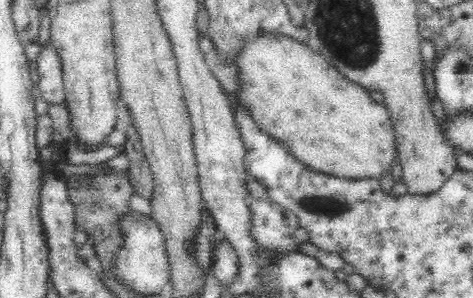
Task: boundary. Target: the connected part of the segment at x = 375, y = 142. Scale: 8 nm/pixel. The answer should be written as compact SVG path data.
M274 31L248 33L231 62L235 67L235 96L262 132L284 145L304 164L318 172L341 177L381 176L390 171L396 152L395 137L384 104L378 104L369 91L350 82L321 54L305 42Z

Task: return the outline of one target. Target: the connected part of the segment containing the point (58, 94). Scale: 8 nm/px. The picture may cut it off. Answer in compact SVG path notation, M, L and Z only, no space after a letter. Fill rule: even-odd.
M48 44L48 46L42 47L36 59L40 98L50 105L62 104L62 102L65 102L63 74L58 55L51 46L52 44Z

